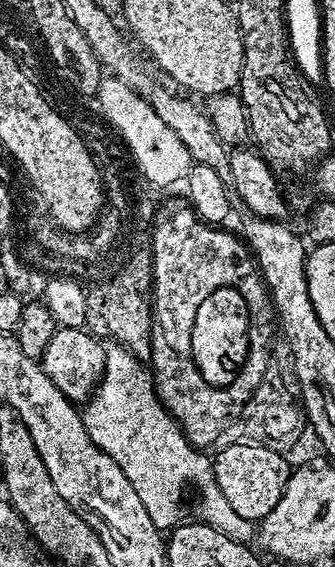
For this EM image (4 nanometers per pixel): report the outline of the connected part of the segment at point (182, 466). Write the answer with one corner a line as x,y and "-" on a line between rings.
114,347
106,354
106,369
102,373
96,392
81,410
82,423
92,443
107,453
136,487
152,523
163,531
170,531
179,524
182,492
191,485
198,492
198,513
205,524
220,530
234,541
253,542
256,537
255,522
244,519
232,511
228,499
220,491
214,478
211,458
186,442
177,421
158,401
154,378
139,358
131,356
121,347

